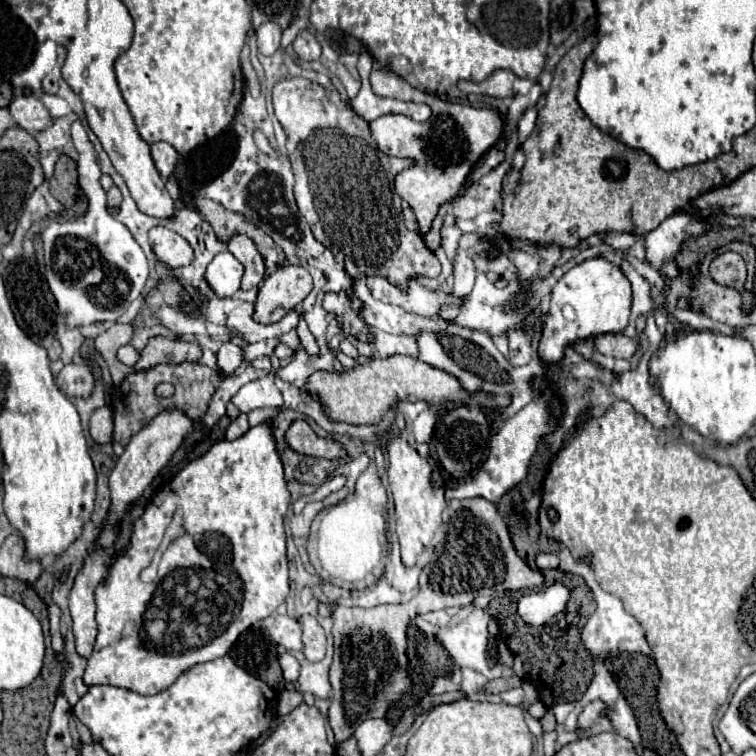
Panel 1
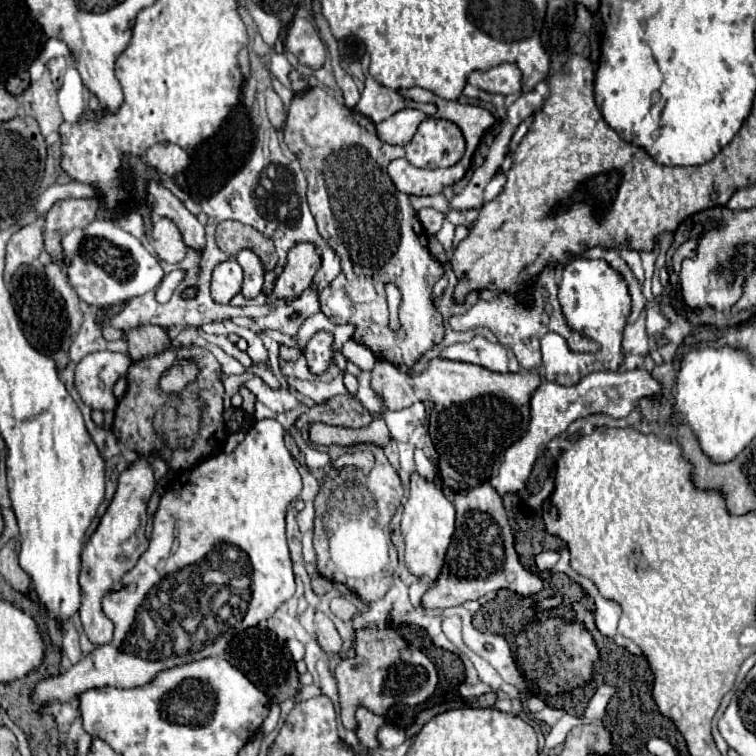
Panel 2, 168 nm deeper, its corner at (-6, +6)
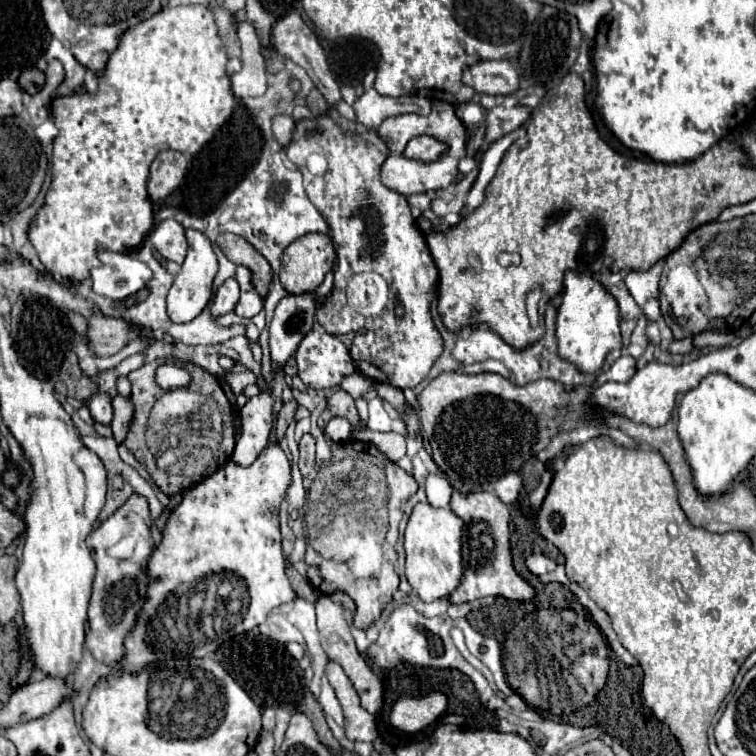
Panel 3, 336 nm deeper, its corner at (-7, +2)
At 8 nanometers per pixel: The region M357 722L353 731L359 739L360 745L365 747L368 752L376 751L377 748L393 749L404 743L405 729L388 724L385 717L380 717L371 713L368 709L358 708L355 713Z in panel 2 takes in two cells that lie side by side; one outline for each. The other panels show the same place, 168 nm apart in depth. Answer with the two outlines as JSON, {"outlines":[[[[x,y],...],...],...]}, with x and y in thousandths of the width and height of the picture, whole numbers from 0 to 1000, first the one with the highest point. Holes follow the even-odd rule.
{"outlines":[[[[474,937],[470,943],[470,952],[472,959],[467,967],[471,970],[476,985],[489,996],[497,993],[501,984],[496,971],[500,968],[501,960],[511,955],[509,948],[496,946],[483,937]]],[[[507,956],[500,963],[500,968],[496,971],[497,979],[500,980],[501,989],[504,991],[520,991],[521,988],[528,988],[534,983],[537,970],[536,964],[530,962],[522,962],[520,958]]]]}

